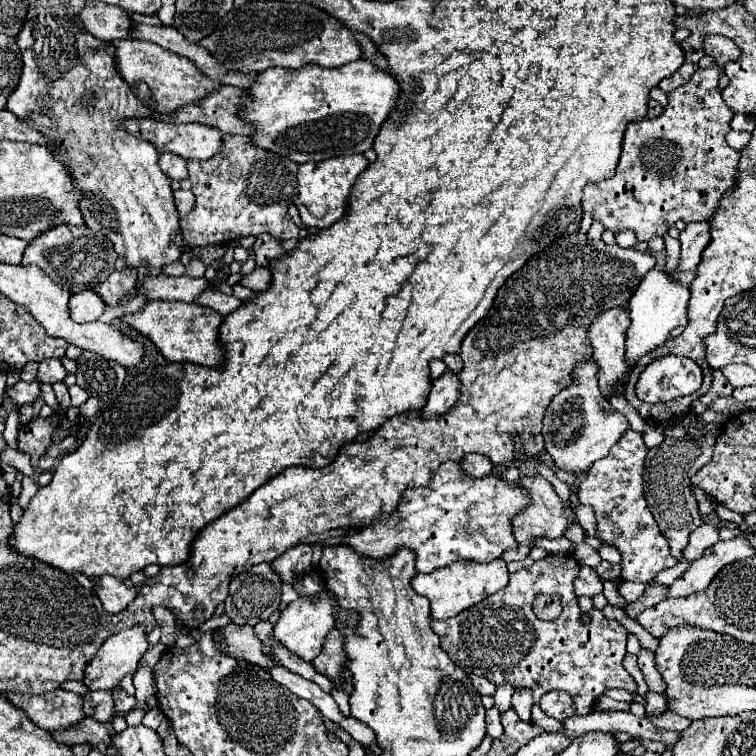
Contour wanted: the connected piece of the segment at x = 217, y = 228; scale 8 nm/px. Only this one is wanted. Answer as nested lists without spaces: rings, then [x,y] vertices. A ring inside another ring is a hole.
[[[223,136],[223,148],[209,160],[187,162],[193,184],[195,208],[179,220],[181,234],[191,248],[231,242],[237,236],[259,236],[269,232],[277,238],[305,238],[307,228],[299,228],[289,218],[289,204],[297,188],[299,164],[271,154],[251,142],[251,136]]]

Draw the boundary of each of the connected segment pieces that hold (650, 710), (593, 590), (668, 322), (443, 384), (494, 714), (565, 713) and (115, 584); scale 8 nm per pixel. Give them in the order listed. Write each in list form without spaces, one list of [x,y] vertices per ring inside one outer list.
[[[647,692],[647,694],[643,696],[643,700],[645,700],[647,714],[661,714],[661,712],[667,710],[667,708],[665,708],[665,700],[663,700],[661,694],[657,694],[657,692]]]
[[[581,566],[581,574],[575,578],[575,594],[597,596],[601,592],[603,592],[603,580],[599,578],[599,574],[589,566]]]
[[[649,270],[647,276],[637,286],[635,294],[629,300],[631,310],[631,326],[627,330],[627,364],[633,368],[635,362],[643,354],[649,354],[651,350],[659,348],[661,344],[677,338],[685,326],[687,326],[687,302],[689,302],[689,290],[679,284],[679,280],[669,278],[663,270]]]
[[[447,370],[437,380],[433,380],[433,388],[427,396],[427,404],[423,406],[421,414],[423,418],[441,416],[447,410],[451,410],[457,400],[459,400],[459,376]]]
[[[497,706],[487,710],[487,734],[491,738],[499,738],[503,734],[503,726],[501,726],[501,714],[497,710]]]
[[[547,692],[541,698],[541,710],[563,722],[565,718],[571,718],[575,714],[575,704],[571,702],[571,696],[567,692]]]
[[[101,576],[95,582],[95,586],[97,586],[97,596],[99,596],[103,608],[109,614],[123,612],[129,606],[129,602],[133,602],[133,598],[137,596],[137,588],[131,580],[119,582],[113,576]]]

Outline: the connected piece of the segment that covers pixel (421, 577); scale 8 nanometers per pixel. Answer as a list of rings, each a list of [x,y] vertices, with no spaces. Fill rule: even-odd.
[[[498,558],[489,563],[477,563],[471,560],[457,560],[451,566],[445,566],[443,570],[433,570],[431,574],[417,574],[411,580],[411,586],[417,594],[429,598],[431,602],[431,618],[453,618],[461,610],[481,602],[483,598],[499,592],[501,588],[507,586],[510,573],[507,569],[507,563]]]

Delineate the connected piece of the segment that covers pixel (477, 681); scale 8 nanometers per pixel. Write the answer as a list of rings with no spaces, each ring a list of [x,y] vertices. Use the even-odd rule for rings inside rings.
[[[471,676],[471,682],[473,682],[473,686],[475,686],[481,694],[493,694],[493,692],[495,692],[495,684],[493,684],[493,682],[489,682],[487,678]]]

